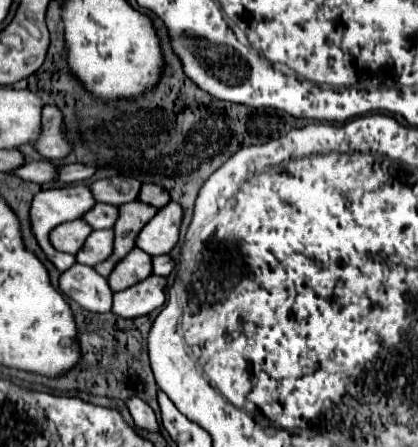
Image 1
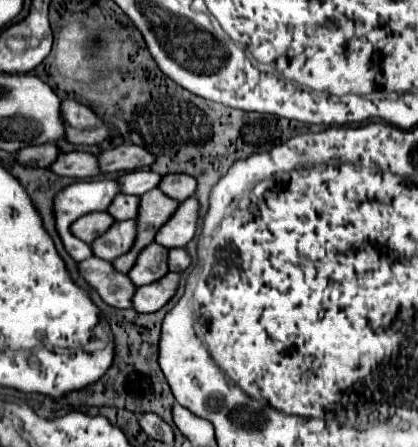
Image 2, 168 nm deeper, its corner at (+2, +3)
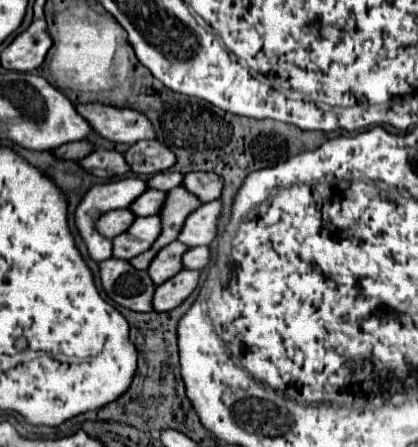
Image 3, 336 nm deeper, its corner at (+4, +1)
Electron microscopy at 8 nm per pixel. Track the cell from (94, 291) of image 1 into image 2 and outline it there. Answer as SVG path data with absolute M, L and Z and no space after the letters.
M96 256L78 264L80 274L94 286L100 298L114 308L132 308L132 296L136 294L136 284L128 278L128 274L116 272L112 262L100 260Z

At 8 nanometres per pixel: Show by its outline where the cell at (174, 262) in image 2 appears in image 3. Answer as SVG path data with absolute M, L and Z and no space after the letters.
M196 246L196 248L190 248L182 254L182 264L184 264L184 268L190 268L190 270L200 270L208 262L210 262L208 246Z

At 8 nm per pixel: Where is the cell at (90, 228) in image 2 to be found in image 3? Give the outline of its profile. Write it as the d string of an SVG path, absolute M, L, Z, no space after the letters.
M122 208L122 210L110 210L106 214L102 214L94 228L98 234L102 234L104 238L114 238L118 234L122 234L124 230L128 230L128 226L134 222L134 214L130 214L128 208Z

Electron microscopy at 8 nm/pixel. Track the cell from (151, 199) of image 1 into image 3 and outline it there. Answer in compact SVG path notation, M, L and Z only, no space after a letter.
M190 172L184 174L182 186L194 194L200 202L210 202L220 198L222 192L222 178L218 178L216 174L206 174L206 172Z

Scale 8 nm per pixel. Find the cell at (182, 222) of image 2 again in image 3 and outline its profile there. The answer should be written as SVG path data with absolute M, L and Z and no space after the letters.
M220 200L206 202L200 208L196 208L186 218L186 222L178 234L178 242L186 244L188 248L210 244L216 236L216 220L218 220L220 208L222 208Z

